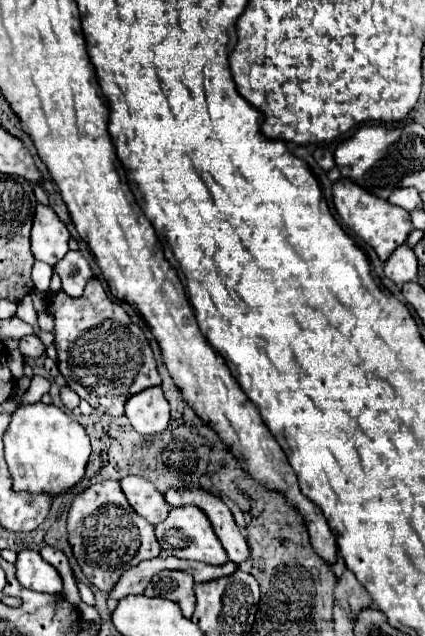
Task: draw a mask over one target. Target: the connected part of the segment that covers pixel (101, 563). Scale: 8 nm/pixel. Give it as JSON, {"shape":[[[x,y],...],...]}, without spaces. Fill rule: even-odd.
{"shape":[[[116,480],[94,484],[74,498],[68,512],[68,542],[84,576],[102,592],[110,592],[126,568],[156,558],[162,550],[154,536],[154,526],[130,508]]]}

